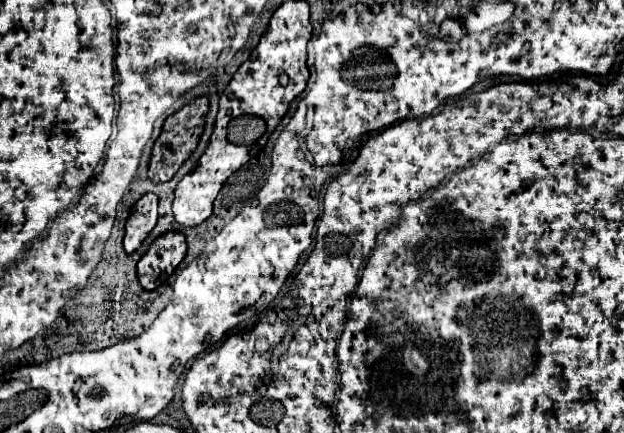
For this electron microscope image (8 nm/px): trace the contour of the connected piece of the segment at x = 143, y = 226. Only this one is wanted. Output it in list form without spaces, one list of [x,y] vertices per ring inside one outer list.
[[[147,193],[135,203],[127,219],[125,239],[123,239],[125,251],[133,253],[145,241],[145,237],[153,231],[155,223],[157,223],[157,195]]]

